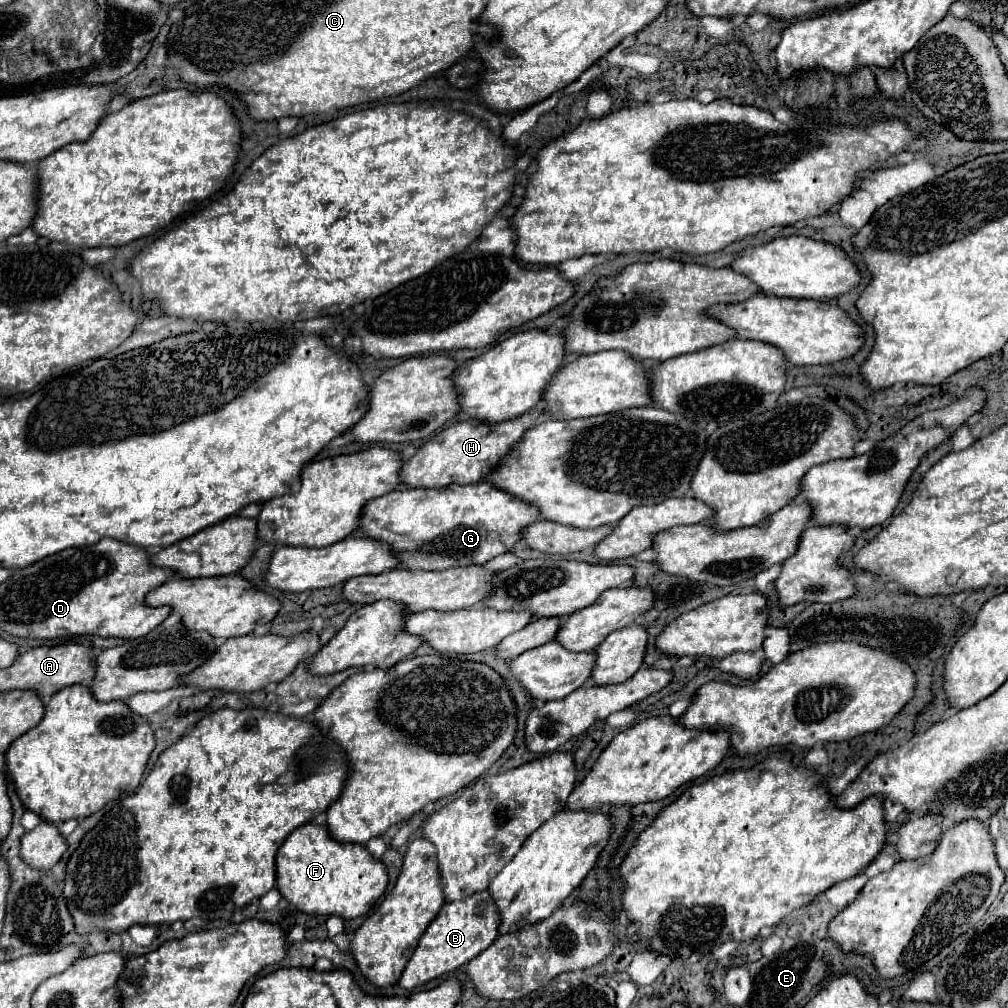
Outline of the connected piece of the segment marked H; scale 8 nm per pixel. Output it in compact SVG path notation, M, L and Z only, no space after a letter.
M530 412L496 426L476 424L476 422L458 422L442 432L434 434L426 444L422 444L412 458L408 458L400 468L400 484L408 488L444 488L448 484L472 484L478 482L496 466L502 456L514 446L522 434L536 424L536 418L542 412Z

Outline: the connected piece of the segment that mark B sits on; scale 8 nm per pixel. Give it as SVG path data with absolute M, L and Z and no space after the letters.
M478 892L472 894L460 902L448 902L440 908L436 918L428 924L428 930L420 936L418 946L414 954L410 956L402 976L398 978L398 986L412 990L416 986L422 986L434 978L440 978L448 972L454 972L456 968L470 962L474 956L484 952L498 936L498 912L492 906L490 894Z

